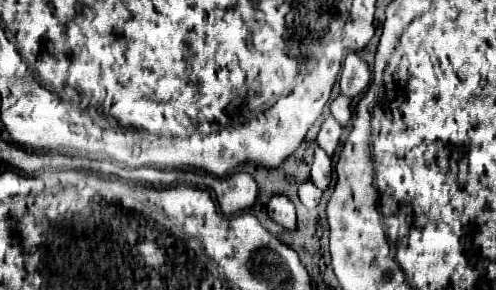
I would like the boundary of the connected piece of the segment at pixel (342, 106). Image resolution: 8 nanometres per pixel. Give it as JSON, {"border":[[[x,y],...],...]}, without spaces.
{"border":[[[339,95],[339,97],[337,97],[337,99],[333,99],[333,101],[331,101],[331,105],[329,105],[331,115],[339,121],[339,125],[347,125],[347,121],[351,119],[349,103],[351,103],[351,99],[347,99],[345,95]]]}

